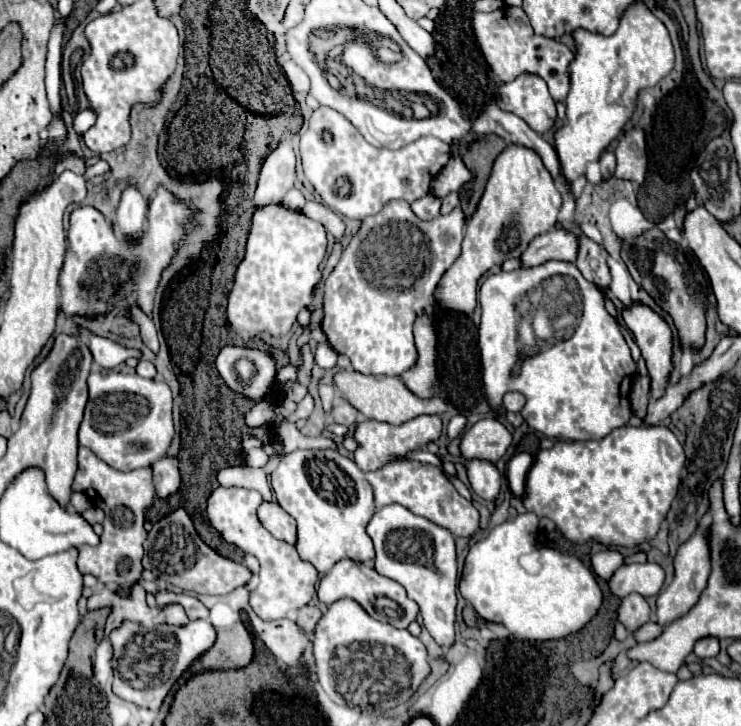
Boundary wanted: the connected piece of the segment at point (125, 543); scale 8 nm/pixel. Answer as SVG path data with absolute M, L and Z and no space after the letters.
M78 448L78 472L76 480L72 482L74 492L84 492L94 506L102 508L106 512L106 518L102 522L102 536L100 544L94 548L80 550L78 556L78 570L82 574L92 574L104 584L120 584L130 586L140 578L142 572L142 544L146 540L144 530L144 512L146 506L154 500L154 486L152 486L152 468L138 468L132 472L118 472L110 468L106 462L102 462L98 456L94 456L88 448Z

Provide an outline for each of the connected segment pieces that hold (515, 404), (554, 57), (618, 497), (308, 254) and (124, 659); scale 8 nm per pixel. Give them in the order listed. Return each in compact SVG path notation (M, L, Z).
M508 392L502 402L504 402L504 408L506 408L506 410L510 410L510 412L520 412L520 410L524 408L526 398L524 398L520 392Z
M504 6L494 12L478 12L474 14L472 26L476 42L494 76L498 76L502 82L510 82L522 72L534 72L536 76L542 76L542 80L546 80L554 102L566 100L566 92L570 90L570 60L574 60L574 52L558 40L536 36L522 8Z
M622 426L610 432L602 440L588 442L566 442L558 440L550 450L540 450L534 466L526 478L526 510L542 516L548 516L556 522L562 534L572 542L600 540L612 548L628 546L636 548L642 542L650 540L662 520L666 518L672 500L676 498L680 484L680 470L684 466L684 450L676 436L662 426Z
M266 204L266 208L256 208L252 214L252 226L246 242L246 254L234 272L234 284L228 294L226 318L230 326L244 336L270 334L274 338L286 336L296 322L296 314L312 304L314 290L322 280L320 264L326 258L328 236L326 228L320 222L310 220L302 212L288 210L282 204Z
M192 620L182 628L158 624L152 630L138 622L122 622L120 628L110 632L110 642L114 648L114 694L134 702L136 706L158 710L172 684L182 676L192 660L214 644L214 638L216 632L208 620Z

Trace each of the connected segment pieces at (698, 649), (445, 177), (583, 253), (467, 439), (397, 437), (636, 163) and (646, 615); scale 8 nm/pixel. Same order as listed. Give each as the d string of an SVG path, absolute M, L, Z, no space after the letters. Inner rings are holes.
M702 638L702 640L698 640L696 646L694 646L694 654L696 654L700 660L710 658L710 656L716 656L718 650L720 650L718 638Z
M454 154L450 158L450 162L446 164L446 168L442 168L442 172L438 172L438 176L432 182L432 194L438 198L444 198L450 192L456 192L462 188L462 184L466 184L470 180L470 172L464 166L462 158L458 154Z
M578 234L578 244L580 244L580 248L578 248L576 266L582 272L582 276L600 288L610 286L606 250L584 234Z
M482 418L462 436L460 450L464 458L484 458L498 462L512 444L512 432L496 418Z
M416 416L414 420L408 420L406 424L386 424L378 420L360 420L356 424L356 430L352 432L354 440L358 442L358 448L354 452L354 462L362 472L378 470L402 456L408 456L420 446L426 446L430 442L436 442L442 434L442 420L440 416Z
M632 128L630 132L620 136L618 148L616 148L616 178L626 178L626 180L636 180L638 184L644 182L646 174L646 142L644 142L644 132L640 128Z
M640 594L626 596L618 608L618 620L626 626L628 632L634 632L642 624L646 624L650 620L650 614L652 614L652 610L650 610L646 598Z

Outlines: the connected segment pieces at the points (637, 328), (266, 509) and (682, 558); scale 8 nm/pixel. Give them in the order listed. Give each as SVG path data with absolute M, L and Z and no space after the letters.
M632 302L630 306L624 306L620 316L622 316L624 326L634 334L634 340L642 350L642 358L644 358L648 374L650 374L650 398L662 396L662 388L666 388L668 378L674 370L674 364L672 364L674 344L672 344L672 330L670 330L668 322L662 318L662 314L658 314L644 302Z
M276 500L270 502L262 502L258 506L258 520L262 522L262 526L276 538L286 540L290 544L296 542L296 520L282 510L282 506Z
M706 530L700 534L694 534L684 546L680 546L676 560L674 560L674 580L670 582L670 586L666 586L656 600L656 622L660 626L666 626L678 618L682 618L686 612L690 612L690 608L694 608L694 604L698 602L702 590L706 588L706 580L710 574L710 558L708 558L708 542L706 542Z

